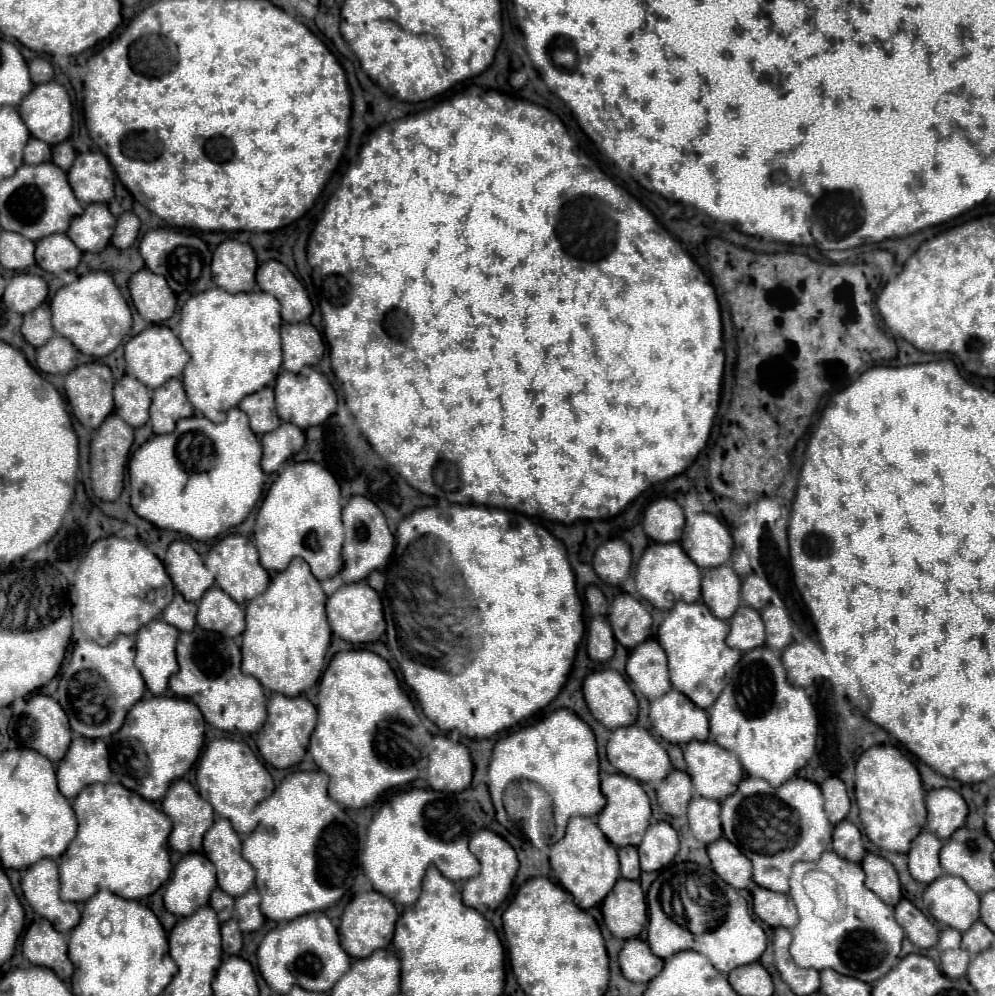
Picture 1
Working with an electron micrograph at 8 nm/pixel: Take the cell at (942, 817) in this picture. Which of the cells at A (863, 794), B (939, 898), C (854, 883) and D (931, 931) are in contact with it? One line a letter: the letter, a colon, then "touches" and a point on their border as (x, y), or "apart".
A: touches (925, 809)
B: apart
C: apart
D: apart

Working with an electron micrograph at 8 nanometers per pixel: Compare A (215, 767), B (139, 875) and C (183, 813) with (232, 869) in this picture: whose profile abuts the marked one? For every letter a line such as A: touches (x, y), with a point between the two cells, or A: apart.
A: touches (231, 824)
B: apart
C: touches (205, 832)

